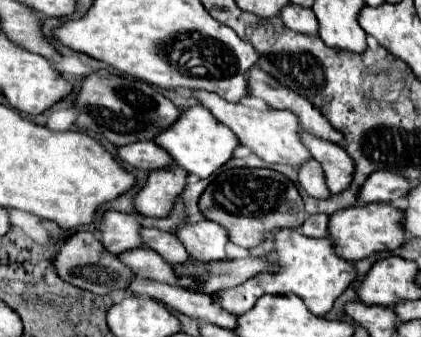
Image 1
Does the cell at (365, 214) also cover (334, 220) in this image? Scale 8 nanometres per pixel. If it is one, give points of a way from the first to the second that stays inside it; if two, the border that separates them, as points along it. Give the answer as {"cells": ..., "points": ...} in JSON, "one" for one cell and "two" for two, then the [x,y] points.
{"cells":"one","points":[[353,212]]}

